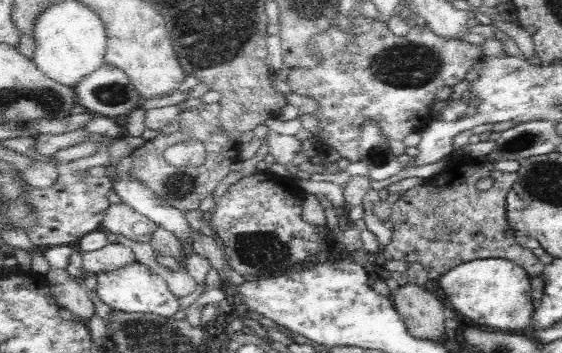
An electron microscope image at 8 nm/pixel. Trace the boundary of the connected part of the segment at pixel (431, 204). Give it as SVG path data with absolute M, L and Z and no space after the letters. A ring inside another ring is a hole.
M452 150L448 153L451 161L439 174L428 179L423 179L418 186L408 190L404 196L398 198L391 207L392 242L387 247L381 247L379 257L383 262L391 259L418 263L424 266L430 279L438 280L451 268L462 262L478 260L478 256L501 257L510 260L522 267L530 280L540 276L544 264L528 248L518 245L514 228L507 221L507 195L518 181L517 172L504 173L498 171L494 164L475 161L472 157ZM480 178L487 178L492 182L490 190L478 190L477 183Z

